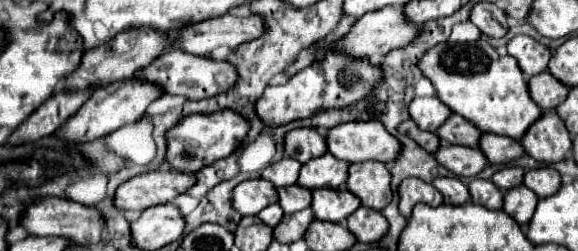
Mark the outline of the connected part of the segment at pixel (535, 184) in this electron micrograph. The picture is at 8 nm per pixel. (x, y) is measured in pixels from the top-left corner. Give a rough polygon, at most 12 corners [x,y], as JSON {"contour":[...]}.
{"contour":[[554,167],[526,171],[524,185],[540,199],[554,195],[562,177]]}

